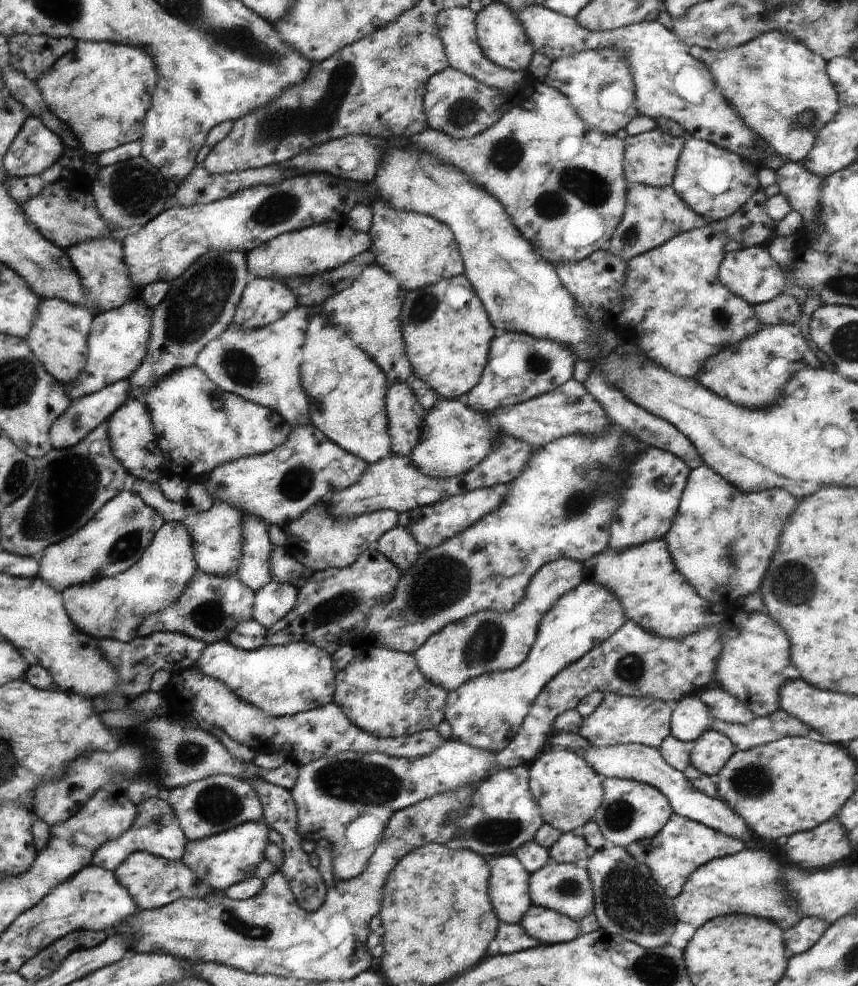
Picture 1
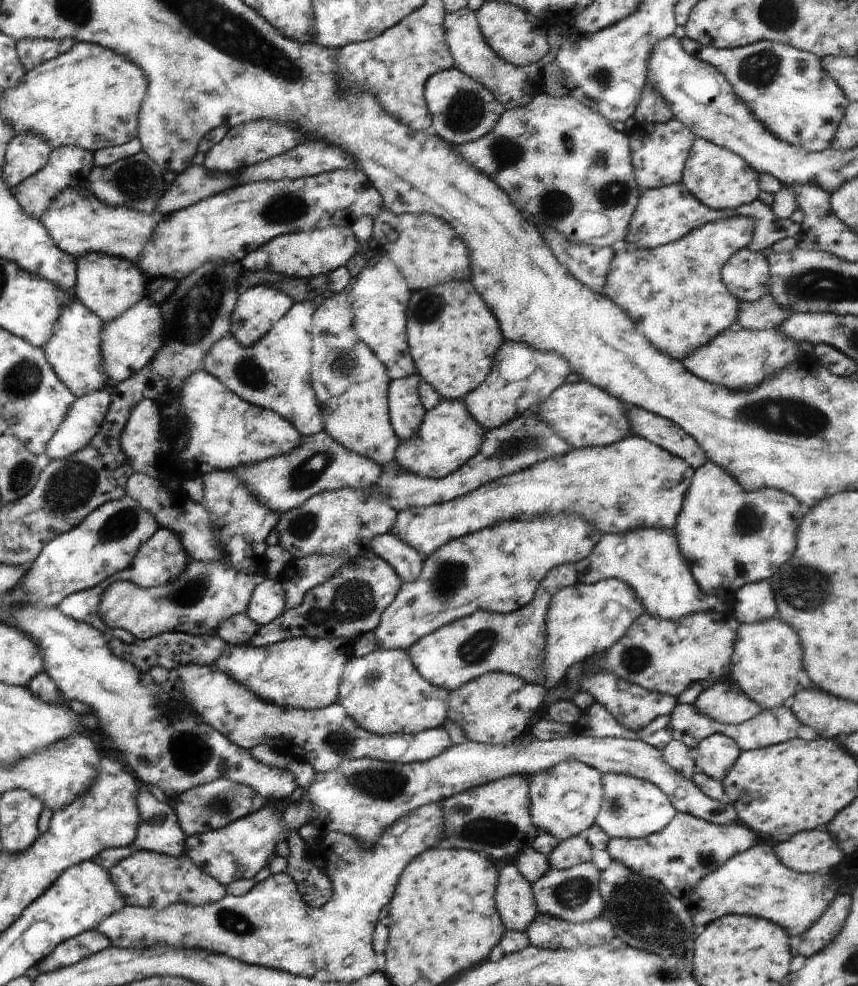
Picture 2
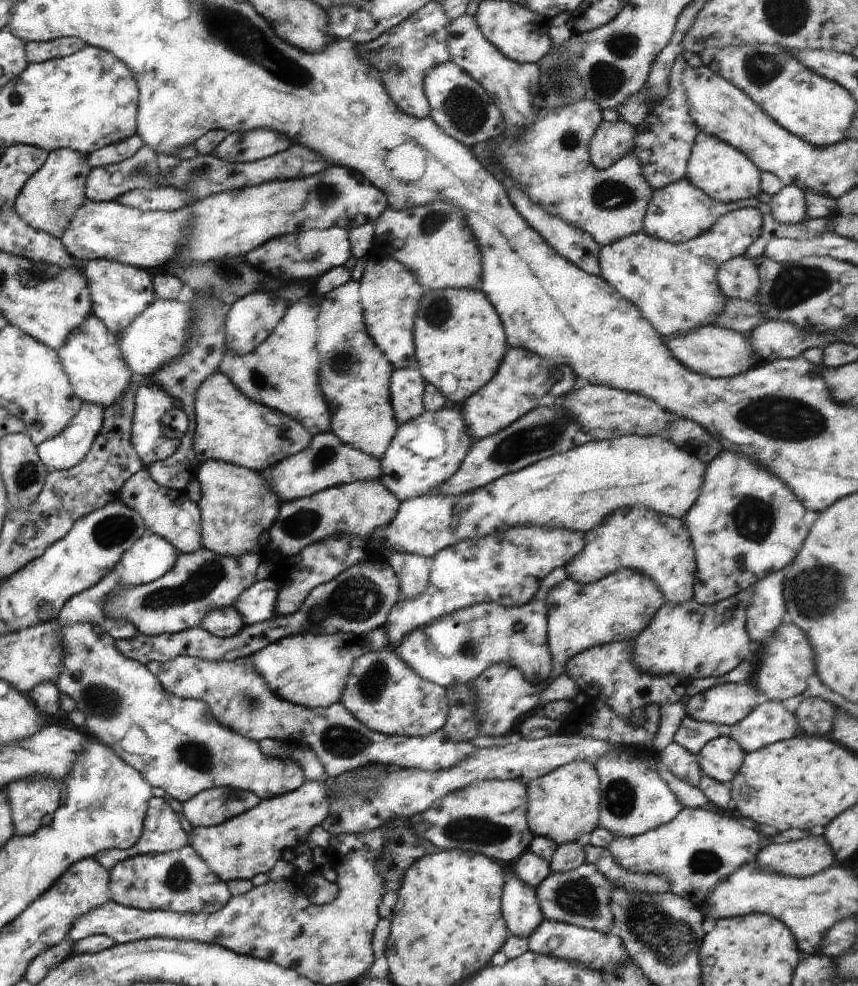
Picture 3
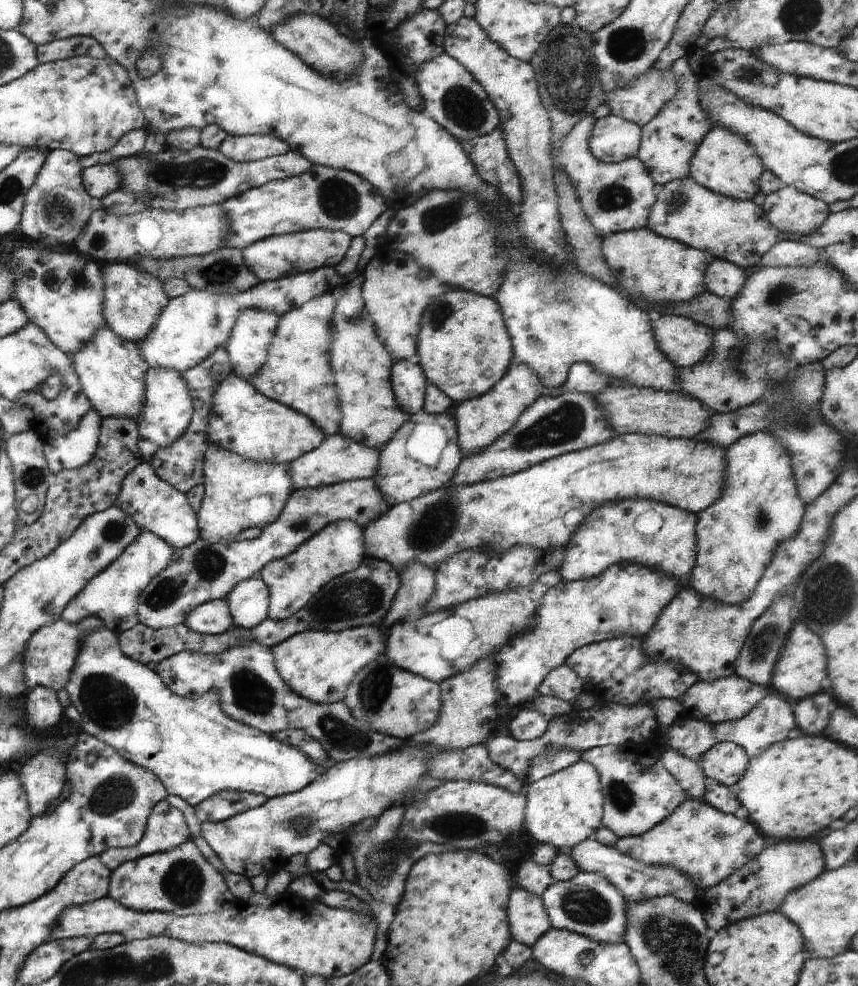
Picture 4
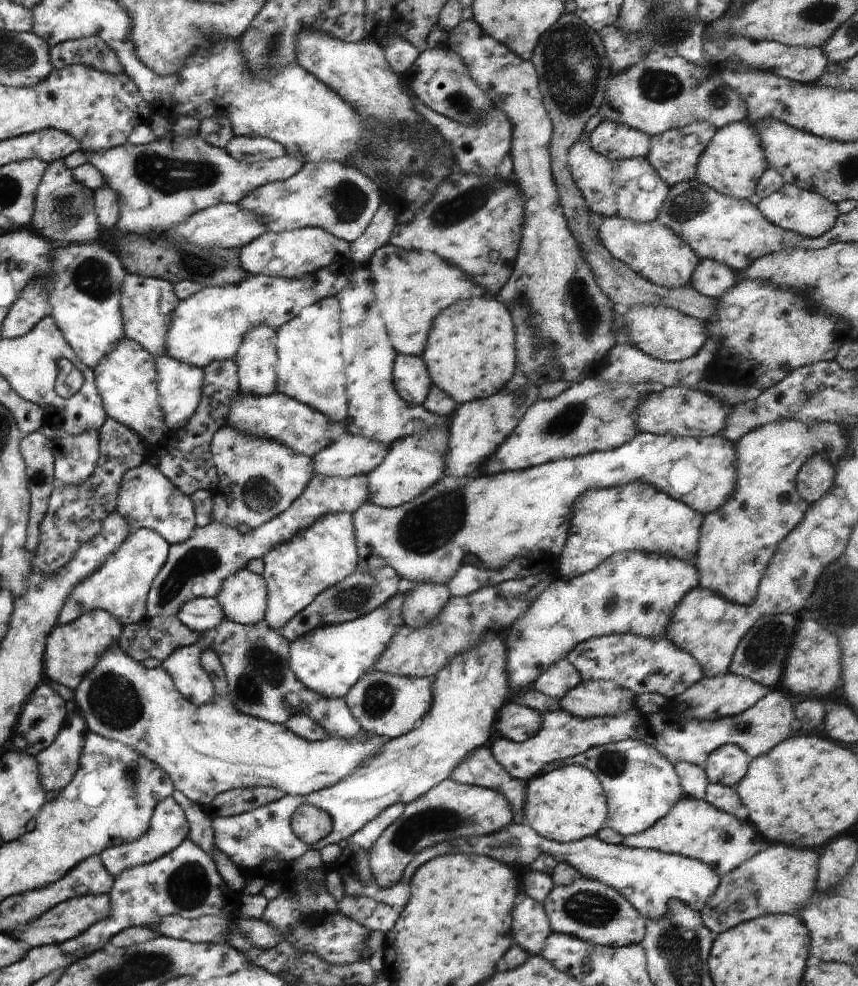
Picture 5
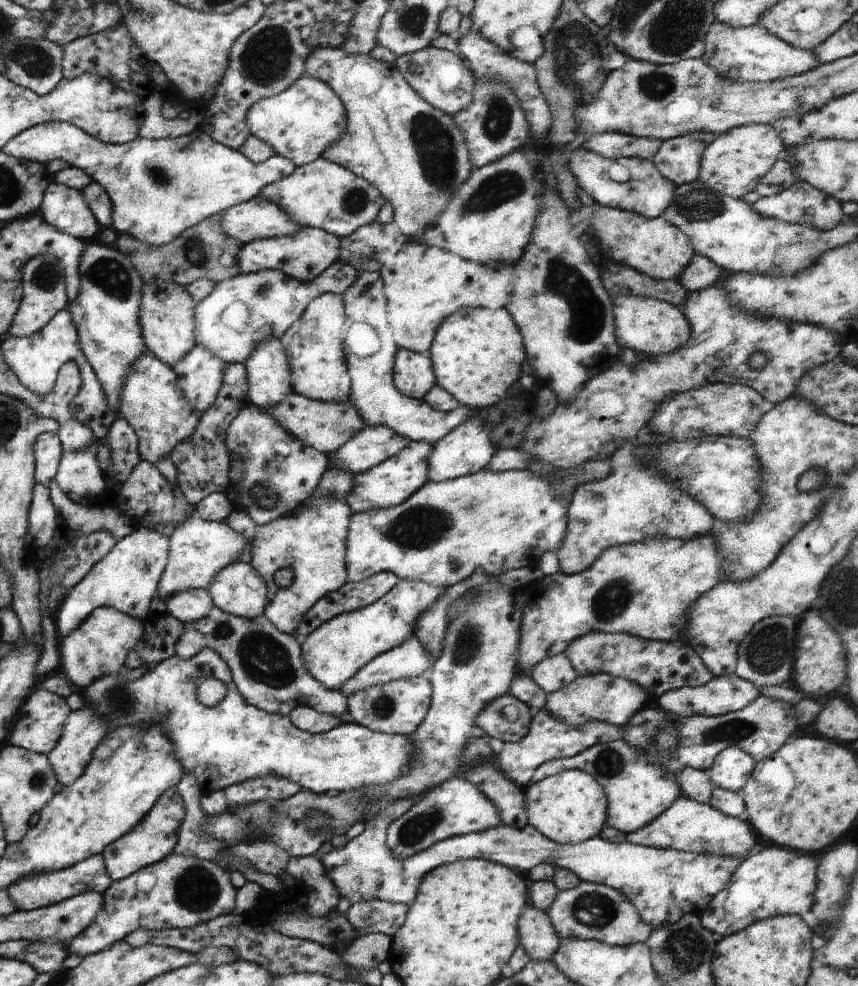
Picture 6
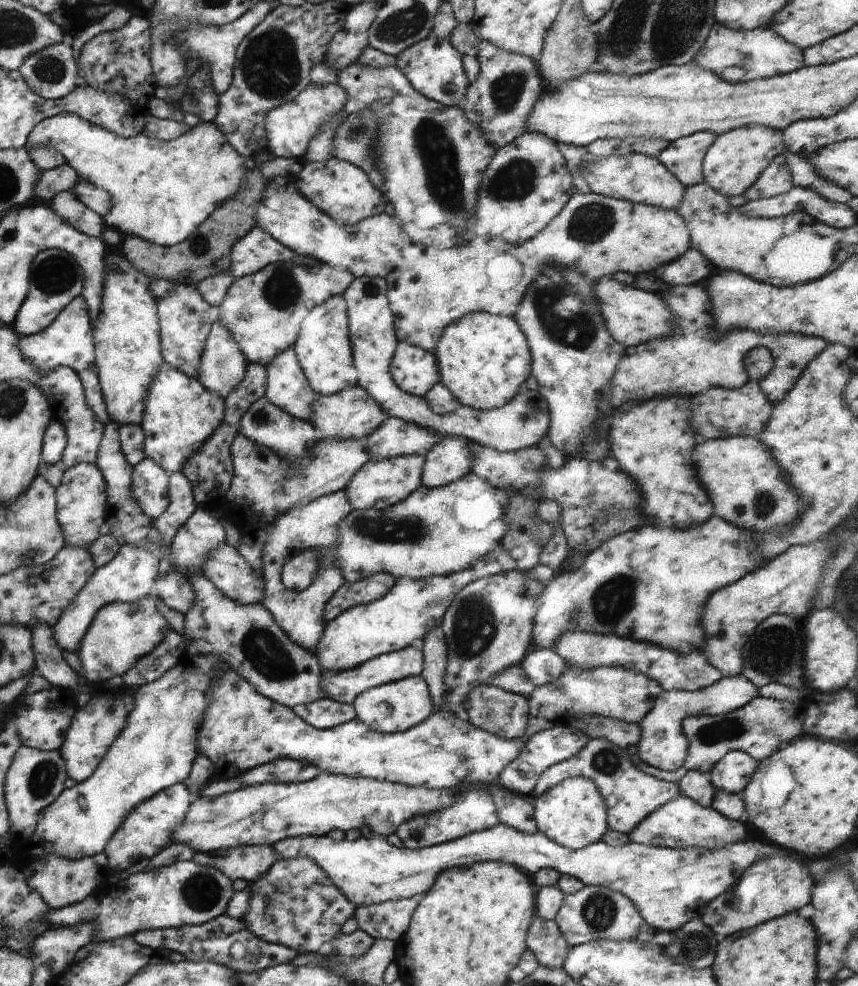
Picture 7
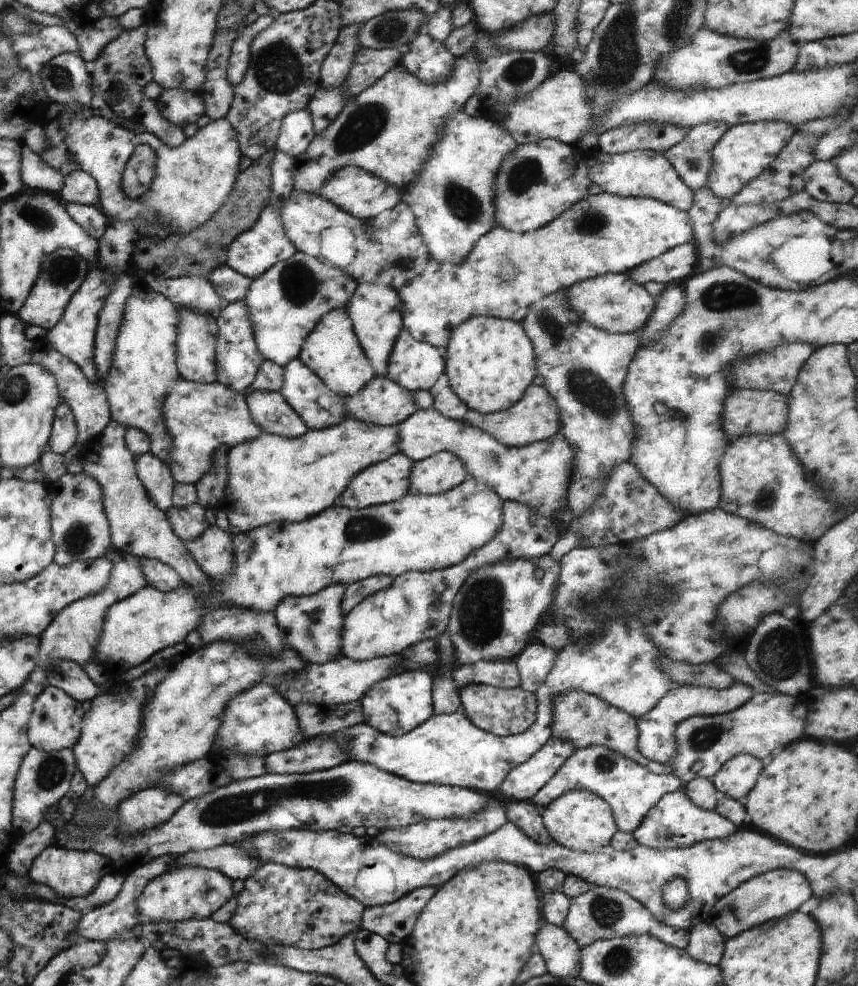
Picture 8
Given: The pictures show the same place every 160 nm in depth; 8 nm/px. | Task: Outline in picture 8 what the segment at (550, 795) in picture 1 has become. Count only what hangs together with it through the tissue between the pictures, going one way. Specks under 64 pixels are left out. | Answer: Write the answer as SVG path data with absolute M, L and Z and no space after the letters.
M570 790L548 803L548 806L541 810L544 826L554 842L568 847L575 851L596 852L610 845L611 838L616 834L617 826L611 811L610 805L603 799L585 790Z

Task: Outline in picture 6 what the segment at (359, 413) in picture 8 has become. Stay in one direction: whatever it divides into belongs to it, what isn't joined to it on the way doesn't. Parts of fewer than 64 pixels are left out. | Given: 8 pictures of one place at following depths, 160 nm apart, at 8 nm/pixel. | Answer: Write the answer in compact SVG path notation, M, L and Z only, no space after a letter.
M293 393L288 398L284 398L280 404L264 408L264 412L268 412L286 432L294 434L306 446L310 446L326 456L339 450L352 436L366 427L354 404L349 400L346 402L318 402Z

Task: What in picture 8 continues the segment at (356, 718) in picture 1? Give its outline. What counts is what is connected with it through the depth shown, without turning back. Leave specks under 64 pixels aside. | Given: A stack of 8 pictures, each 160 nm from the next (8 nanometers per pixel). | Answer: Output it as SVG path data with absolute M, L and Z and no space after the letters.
M412 669L376 682L359 701L363 709L363 722L389 736L403 736L411 732L434 714L432 680L431 671Z

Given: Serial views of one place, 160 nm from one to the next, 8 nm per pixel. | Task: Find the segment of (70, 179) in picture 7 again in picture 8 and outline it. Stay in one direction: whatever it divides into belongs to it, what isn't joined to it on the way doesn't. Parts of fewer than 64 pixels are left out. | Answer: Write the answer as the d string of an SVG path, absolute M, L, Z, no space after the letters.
M23 145L22 180L24 185L58 196L59 191L63 189L64 178L65 175L62 172L44 163L41 155Z

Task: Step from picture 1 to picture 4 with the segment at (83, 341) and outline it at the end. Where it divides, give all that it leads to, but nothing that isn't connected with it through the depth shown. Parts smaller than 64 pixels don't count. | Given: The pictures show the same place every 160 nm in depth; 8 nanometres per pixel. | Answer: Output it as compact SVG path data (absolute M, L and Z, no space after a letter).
M102 328L97 331L96 338L70 358L85 395L99 415L129 419L141 416L145 408L146 376L150 366L137 343L120 338L110 328Z

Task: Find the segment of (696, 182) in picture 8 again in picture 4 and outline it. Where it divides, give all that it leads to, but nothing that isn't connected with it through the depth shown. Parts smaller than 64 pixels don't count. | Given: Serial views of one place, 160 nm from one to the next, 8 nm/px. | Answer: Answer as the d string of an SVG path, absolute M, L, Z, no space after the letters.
M687 57L676 60L671 69L674 78L679 82L679 89L674 98L641 128L641 143L637 154L658 187L689 176L693 154L714 126L700 106L698 77L690 68Z

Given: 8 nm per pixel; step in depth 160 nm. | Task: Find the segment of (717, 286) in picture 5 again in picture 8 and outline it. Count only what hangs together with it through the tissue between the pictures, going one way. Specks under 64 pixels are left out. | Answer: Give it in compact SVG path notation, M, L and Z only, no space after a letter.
M690 243L682 244L668 250L658 258L652 258L627 274L634 283L644 285L647 282L664 283L665 285L686 280L694 275L697 269L697 255Z

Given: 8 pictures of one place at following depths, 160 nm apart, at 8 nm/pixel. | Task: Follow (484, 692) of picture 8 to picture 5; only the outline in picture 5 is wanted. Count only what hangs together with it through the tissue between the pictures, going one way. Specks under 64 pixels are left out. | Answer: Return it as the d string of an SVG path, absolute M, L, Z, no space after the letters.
M510 702L502 706L497 721L502 737L518 743L536 736L536 732L542 726L540 713L526 706L518 706L518 704Z

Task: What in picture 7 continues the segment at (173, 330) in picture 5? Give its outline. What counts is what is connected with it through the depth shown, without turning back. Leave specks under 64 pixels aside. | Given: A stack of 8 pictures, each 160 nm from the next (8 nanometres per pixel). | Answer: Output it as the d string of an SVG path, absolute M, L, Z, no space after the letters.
M292 262L272 263L255 274L235 278L220 304L218 322L222 322L228 328L232 340L236 342L240 352L244 354L247 363L266 367L272 362L272 358L276 358L280 352L284 352L286 348L294 347L300 324L309 310L332 296L344 294L354 278L352 272L341 270L338 266L328 266L327 263L316 263L310 268L296 264L296 262L294 264Z

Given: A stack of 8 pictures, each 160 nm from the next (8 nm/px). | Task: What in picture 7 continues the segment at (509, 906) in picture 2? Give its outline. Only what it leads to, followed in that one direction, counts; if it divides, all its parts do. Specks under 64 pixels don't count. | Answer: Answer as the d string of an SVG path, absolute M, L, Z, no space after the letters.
M535 915L526 932L526 946L532 951L539 965L562 968L570 947L558 925L553 920L544 920Z

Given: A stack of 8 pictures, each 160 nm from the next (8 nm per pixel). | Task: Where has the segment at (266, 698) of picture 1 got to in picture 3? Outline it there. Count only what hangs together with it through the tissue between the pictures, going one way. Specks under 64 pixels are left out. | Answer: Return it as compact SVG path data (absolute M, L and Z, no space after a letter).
M297 634L273 642L250 658L253 667L268 681L275 693L292 704L309 709L341 702L346 681L355 658L369 651L366 634Z

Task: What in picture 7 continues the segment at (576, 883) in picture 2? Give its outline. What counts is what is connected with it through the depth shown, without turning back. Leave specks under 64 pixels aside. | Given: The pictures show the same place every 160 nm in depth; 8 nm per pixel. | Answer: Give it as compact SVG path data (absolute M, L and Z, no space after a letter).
M584 885L582 890L565 895L560 910L556 912L554 922L569 947L604 939L614 942L637 940L661 947L668 946L672 942L672 933L662 932L650 926L640 916L634 903L624 894L600 885Z

